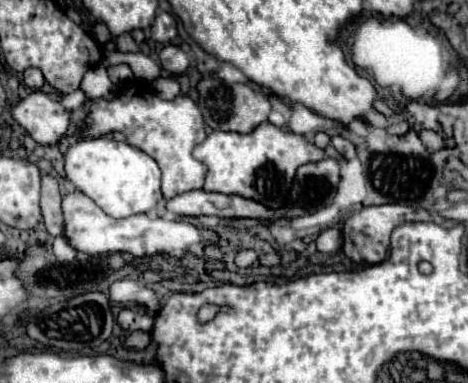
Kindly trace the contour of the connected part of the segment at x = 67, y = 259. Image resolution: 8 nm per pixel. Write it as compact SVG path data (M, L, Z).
M56 237L52 245L52 253L60 263L76 263L76 249L66 243L64 237Z

